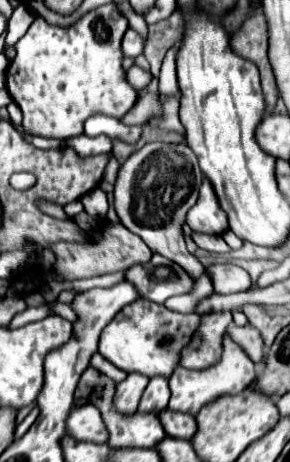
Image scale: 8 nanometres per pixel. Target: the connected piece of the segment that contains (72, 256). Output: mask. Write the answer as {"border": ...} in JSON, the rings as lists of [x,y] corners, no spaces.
{"border":[[[105,222],[101,226],[101,232],[103,232],[101,242],[91,242],[91,244],[57,242],[55,246],[51,246],[51,250],[57,254],[55,270],[67,280],[77,280],[77,278],[91,278],[91,276],[115,272],[115,270],[127,270],[135,264],[143,264],[151,260],[151,250],[137,234],[129,230],[117,230],[117,226],[111,222]]]}

